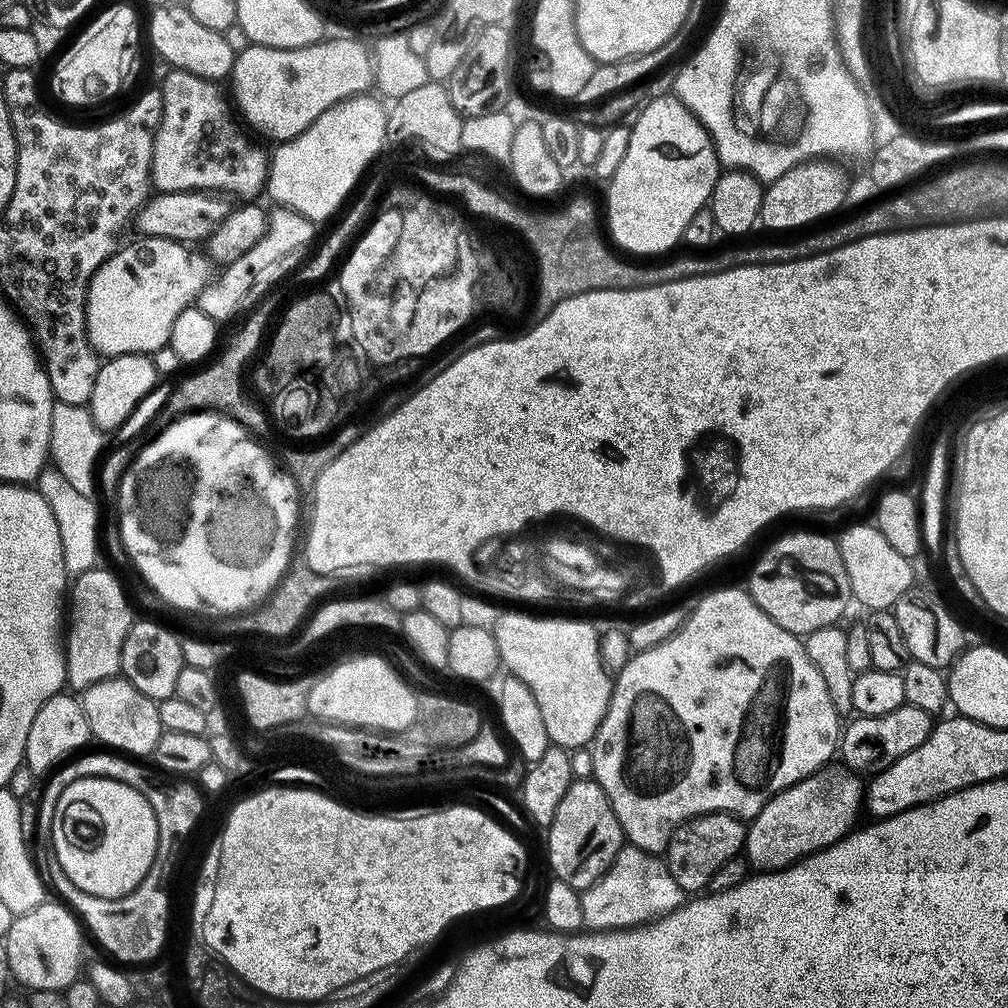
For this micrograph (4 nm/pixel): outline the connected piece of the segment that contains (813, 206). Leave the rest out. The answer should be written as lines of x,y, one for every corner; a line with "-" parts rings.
821,158
786,170
786,174
782,174
765,187
759,223
773,228
776,234
784,234
787,233
784,232
787,228
807,229
812,226
807,224
838,211
844,204
844,195
848,192
848,180
839,167
843,168
831,159

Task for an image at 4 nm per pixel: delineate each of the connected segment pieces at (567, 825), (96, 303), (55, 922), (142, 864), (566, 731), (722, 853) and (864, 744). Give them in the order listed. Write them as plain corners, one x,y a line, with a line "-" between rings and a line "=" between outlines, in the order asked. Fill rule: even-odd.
595,778
573,779
570,790
566,790
554,814
554,822
547,825
546,832
551,875
577,890
585,890
598,883
607,874
620,848
626,844
618,814
614,814
606,790
602,790
=
146,236
136,238
133,244
125,243
120,251
98,266
88,281
88,302
84,306
84,313
88,323
88,340
101,357
150,354
159,348
169,347
168,339
174,330
174,318
178,318
182,310
193,307
200,293
209,287
213,279
213,265
209,257
203,251
192,251
196,250
176,240
=
45,902
28,913
17,915
8,933
2,937
11,979
15,983
17,980
18,983
25,984
32,992
63,992
70,986
70,982
79,980
82,976
85,933
73,909
63,903
55,903
=
92,776
66,786
57,798
50,833
52,848
56,851
54,860
62,866
70,882
74,882
74,886
81,888
84,894
118,898
133,892
152,868
159,837
160,831
154,810
146,802
146,798
138,794
136,787
101,776
=
508,612
505,616
500,616
494,623
494,631
496,634
496,641
498,642
498,650
500,651
501,665
511,675
516,676
522,682
526,682
530,686
530,690
534,694
534,698
538,702
538,706
542,710
542,718
546,722
546,734
549,741
557,748
566,748
575,750
591,745
596,738
596,732
600,729
602,718
608,709
608,703
612,697
612,685
614,683
613,677
610,675
607,668
604,667
602,658
600,657
600,638
598,635
598,628
592,624
587,624
584,620
547,620
544,616
527,616
524,612
=
711,812
687,820
672,833
666,849
666,863
674,881
678,882
678,886
686,894
703,893
710,878
714,878
718,866
743,853
745,835
745,821
729,812
=
902,705
898,710
890,710
890,714
877,716
856,716
843,725
838,745
838,756
843,767
857,774
875,774
886,770
902,754
910,754
930,738
934,727
934,718
926,714
926,710
918,710
918,706
-
849,722
849,724
848,724

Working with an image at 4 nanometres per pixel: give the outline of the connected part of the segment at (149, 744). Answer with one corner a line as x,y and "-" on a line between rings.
117,674
102,682
94,682
94,686
83,689
82,703
86,722
90,726
92,736
102,743
109,744
109,749
132,758
151,757
154,746
158,746
158,738
164,731
158,718
158,703
151,700
138,686

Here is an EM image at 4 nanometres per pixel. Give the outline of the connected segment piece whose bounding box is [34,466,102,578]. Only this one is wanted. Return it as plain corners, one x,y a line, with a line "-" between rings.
53,466
45,467
34,482
34,487
42,494
42,498
46,498
46,506
50,506
54,522
58,522
58,534
62,537
62,558
69,577
75,578
97,567
96,551
100,544
102,548
102,532
100,536
100,512
96,509
95,499
70,486

